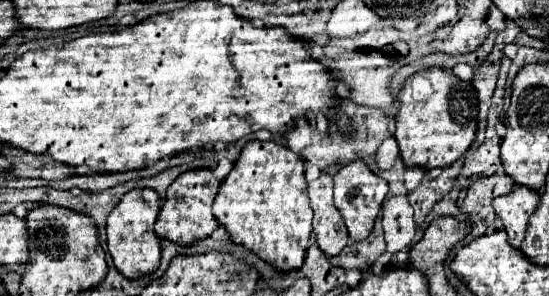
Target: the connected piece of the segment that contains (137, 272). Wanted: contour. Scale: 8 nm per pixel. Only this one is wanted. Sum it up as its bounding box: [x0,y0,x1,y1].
[107,189,161,279]

